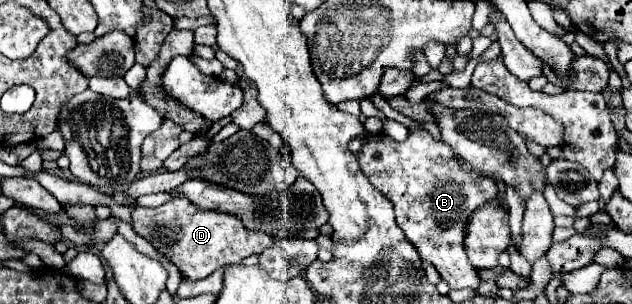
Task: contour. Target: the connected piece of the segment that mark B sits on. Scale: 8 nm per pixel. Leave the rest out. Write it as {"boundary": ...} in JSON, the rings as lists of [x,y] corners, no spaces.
{"boundary":[[[423,128],[409,132],[405,142],[395,142],[385,132],[367,134],[357,160],[369,182],[391,200],[399,228],[421,258],[431,262],[451,288],[477,288],[481,278],[471,268],[463,242],[471,214],[497,196],[497,182],[459,172],[447,144],[435,140]]]}

